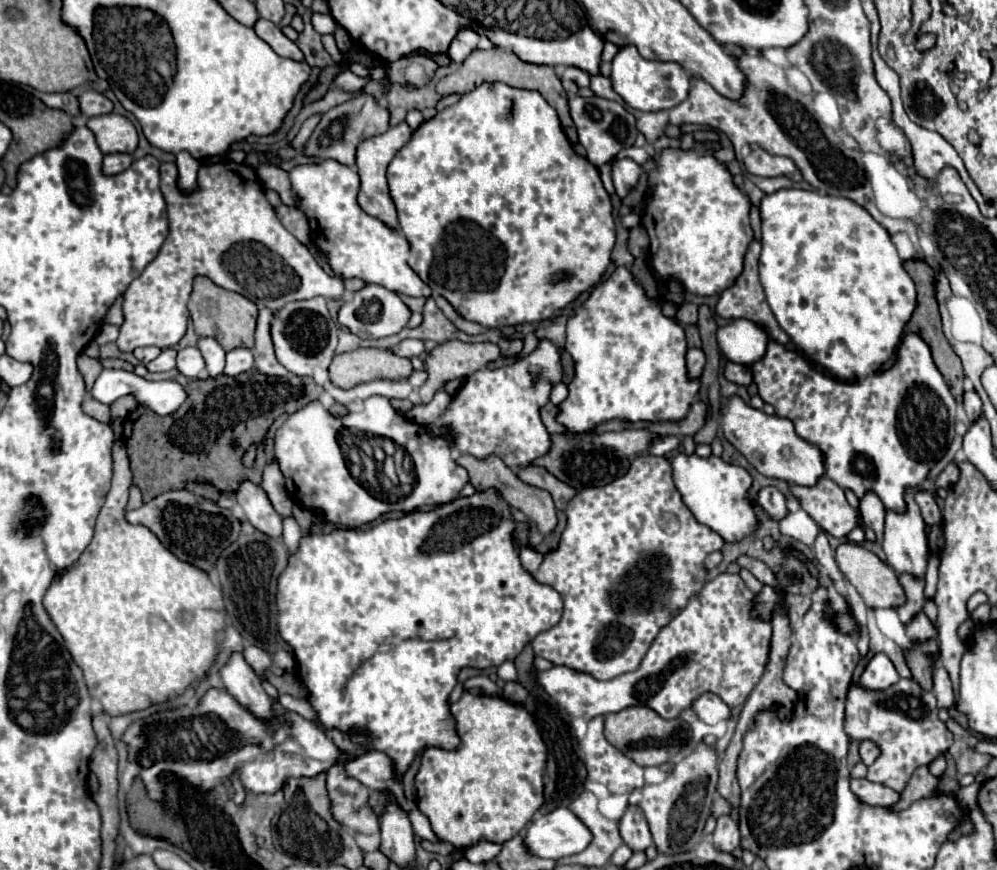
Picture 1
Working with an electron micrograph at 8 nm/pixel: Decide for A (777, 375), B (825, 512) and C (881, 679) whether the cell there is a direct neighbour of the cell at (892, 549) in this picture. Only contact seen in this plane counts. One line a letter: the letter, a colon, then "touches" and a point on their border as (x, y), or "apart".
A: touches (904, 501)
B: apart
C: apart

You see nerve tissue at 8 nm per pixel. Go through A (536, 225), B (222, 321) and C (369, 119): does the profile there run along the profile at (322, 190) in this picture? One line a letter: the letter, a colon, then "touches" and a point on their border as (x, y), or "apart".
A: touches (410, 265)
B: apart
C: touches (338, 162)

